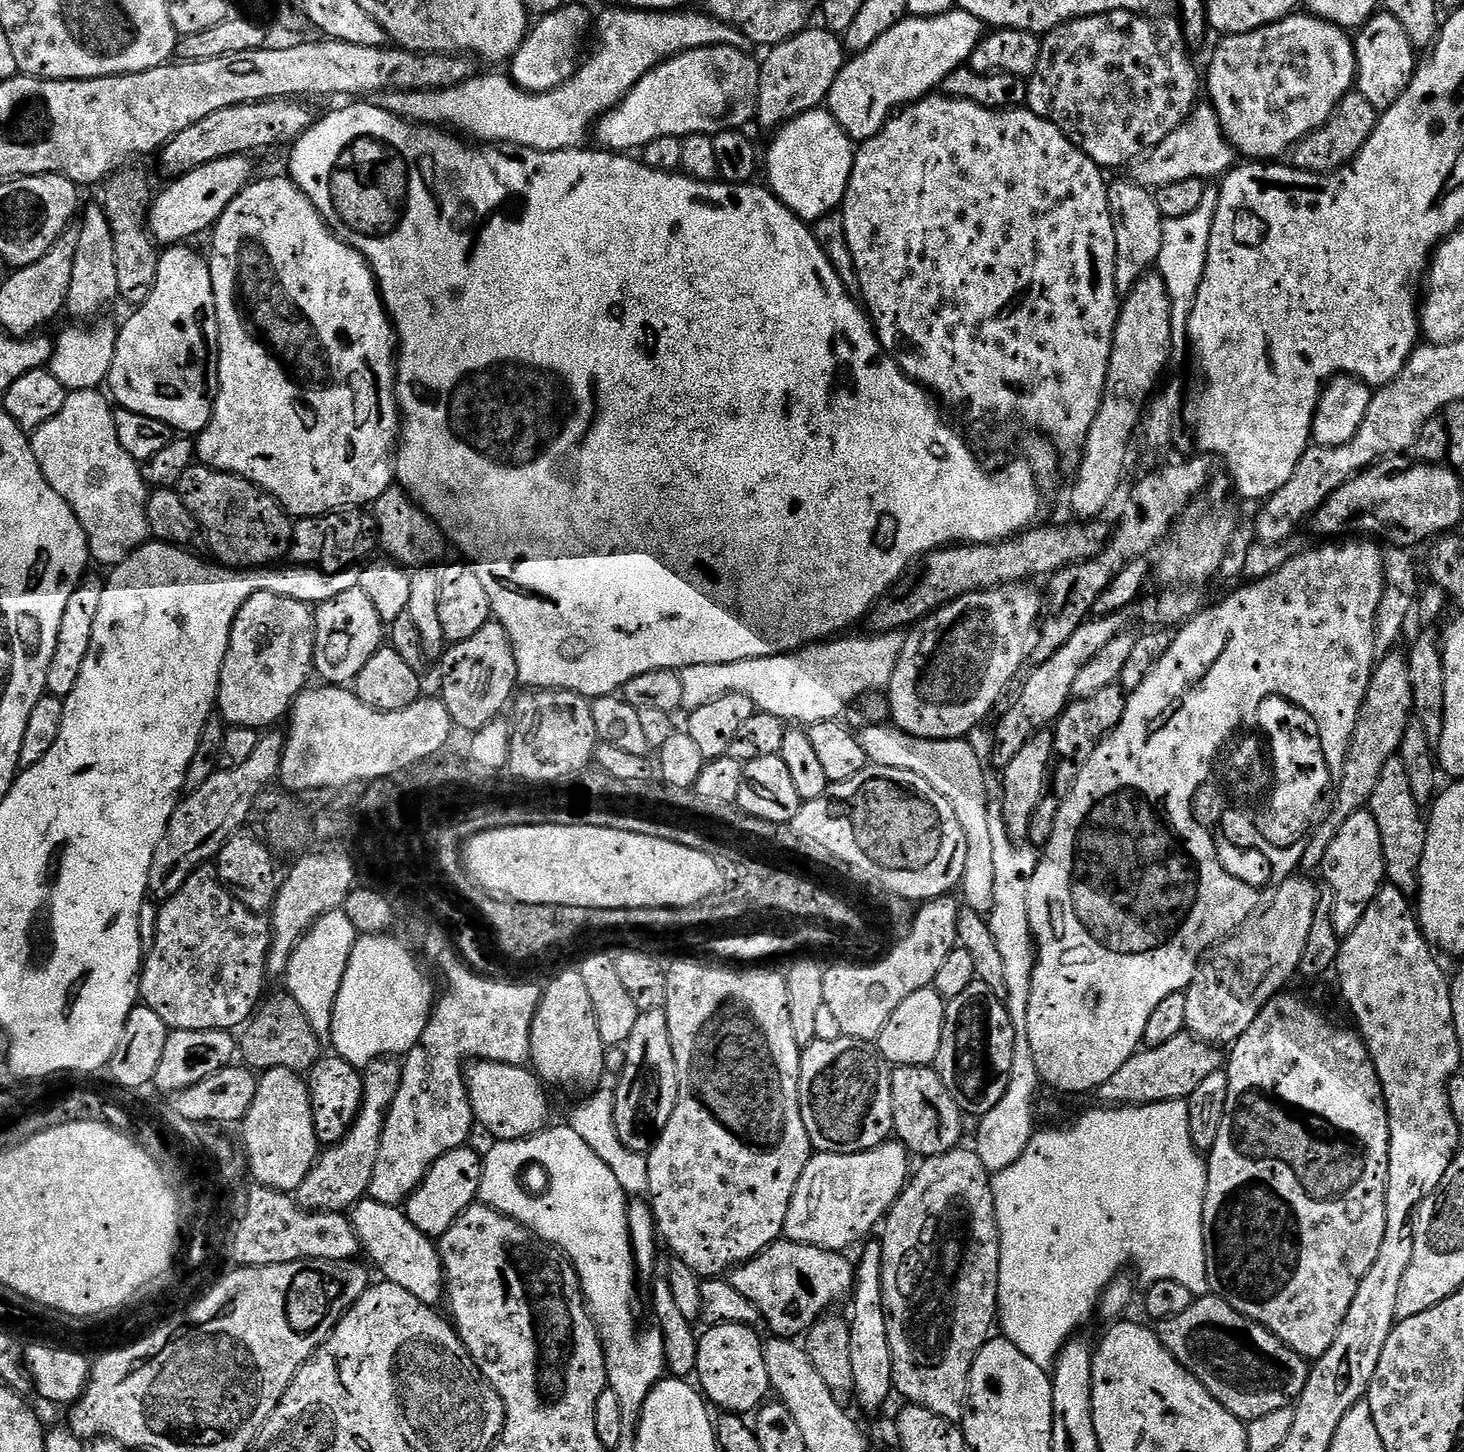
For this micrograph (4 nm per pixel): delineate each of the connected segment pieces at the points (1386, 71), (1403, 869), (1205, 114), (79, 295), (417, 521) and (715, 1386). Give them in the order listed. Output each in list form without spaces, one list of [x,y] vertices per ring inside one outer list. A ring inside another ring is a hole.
[[[1380,10],[1372,16],[1364,27],[1355,33],[1356,46],[1356,87],[1355,91],[1370,102],[1377,110],[1394,106],[1398,98],[1410,86],[1418,67],[1418,50],[1410,42],[1406,30],[1402,30],[1402,22],[1390,13]]]
[[[1399,755],[1392,756],[1390,762],[1386,762],[1382,778],[1378,778],[1378,786],[1374,786],[1374,794],[1368,799],[1367,811],[1374,814],[1374,822],[1378,822],[1378,830],[1382,834],[1387,883],[1398,886],[1398,890],[1403,892],[1415,893],[1420,887],[1420,867],[1426,850],[1428,822],[1425,813],[1420,813],[1423,812],[1421,804],[1410,791],[1410,777]]]
[[[1200,102],[1192,109],[1188,120],[1174,130],[1174,134],[1170,134],[1135,165],[1134,179],[1149,190],[1170,186],[1170,182],[1183,182],[1186,178],[1208,182],[1211,176],[1223,177],[1237,160],[1238,153],[1224,137],[1218,114],[1212,109],[1211,103]]]
[[[99,203],[92,204],[79,217],[78,251],[74,253],[74,278],[70,282],[70,294],[66,305],[67,315],[77,316],[77,321],[84,322],[96,318],[107,304],[117,303],[118,269],[114,267],[114,234]]]
[[[393,486],[370,505],[370,515],[376,522],[376,535],[383,555],[401,568],[415,570],[439,565],[445,559],[446,537],[439,524],[399,486]]]
[[[713,1324],[705,1327],[700,1336],[698,1346],[698,1366],[694,1376],[698,1381],[698,1388],[706,1397],[709,1405],[717,1404],[724,1414],[752,1414],[769,1399],[772,1383],[770,1374],[766,1374],[766,1358],[764,1357],[765,1341],[760,1340],[755,1327],[747,1324]]]

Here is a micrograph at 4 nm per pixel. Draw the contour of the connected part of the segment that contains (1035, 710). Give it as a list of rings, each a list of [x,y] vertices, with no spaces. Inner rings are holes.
[[[1127,611],[1116,612],[1112,616],[1096,616],[1084,621],[1074,634],[1053,656],[1041,659],[1040,665],[1028,676],[1028,681],[1020,688],[1016,701],[1004,712],[1004,717],[996,724],[996,745],[992,748],[992,760],[997,769],[1003,770],[1007,764],[1014,762],[1018,750],[1026,746],[1036,736],[1036,733],[1051,729],[1063,714],[1073,699],[1072,687],[1074,678],[1082,671],[1082,666],[1098,654],[1098,650],[1106,650],[1108,643],[1125,631],[1128,624]]]

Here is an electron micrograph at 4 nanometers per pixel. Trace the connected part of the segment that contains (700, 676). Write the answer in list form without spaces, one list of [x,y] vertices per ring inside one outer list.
[[[903,631],[867,635],[833,638],[798,652],[787,652],[784,656],[710,666],[686,666],[679,669],[684,708],[691,710],[706,706],[706,702],[714,702],[714,698],[722,698],[727,692],[733,692],[746,694],[746,698],[754,701],[759,711],[800,726],[843,717],[848,705],[853,704],[862,693],[887,689],[896,659],[900,657],[904,645]]]

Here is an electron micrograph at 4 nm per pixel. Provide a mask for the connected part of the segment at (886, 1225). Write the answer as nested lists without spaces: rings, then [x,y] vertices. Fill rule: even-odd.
[[[957,1146],[951,1152],[946,1154],[938,1154],[937,1156],[927,1157],[923,1161],[924,1164],[920,1169],[915,1169],[914,1175],[904,1186],[904,1191],[900,1193],[900,1197],[892,1203],[892,1209],[889,1210],[887,1216],[882,1221],[882,1229],[884,1228],[884,1236],[879,1237],[882,1246],[882,1302],[886,1310],[886,1334],[890,1334],[890,1358],[892,1359],[892,1387],[897,1393],[901,1392],[907,1403],[920,1404],[926,1410],[930,1410],[934,1414],[938,1414],[942,1418],[953,1422],[963,1421],[966,1411],[966,1401],[968,1399],[968,1379],[970,1378],[970,1370],[974,1366],[974,1358],[978,1358],[978,1350],[982,1350],[982,1346],[993,1335],[994,1325],[998,1320],[996,1303],[998,1302],[998,1270],[1000,1269],[1000,1231],[998,1230],[998,1222],[996,1221],[996,1207],[994,1206],[994,1194],[992,1193],[992,1176],[986,1166],[982,1164],[982,1160],[971,1147]]]

